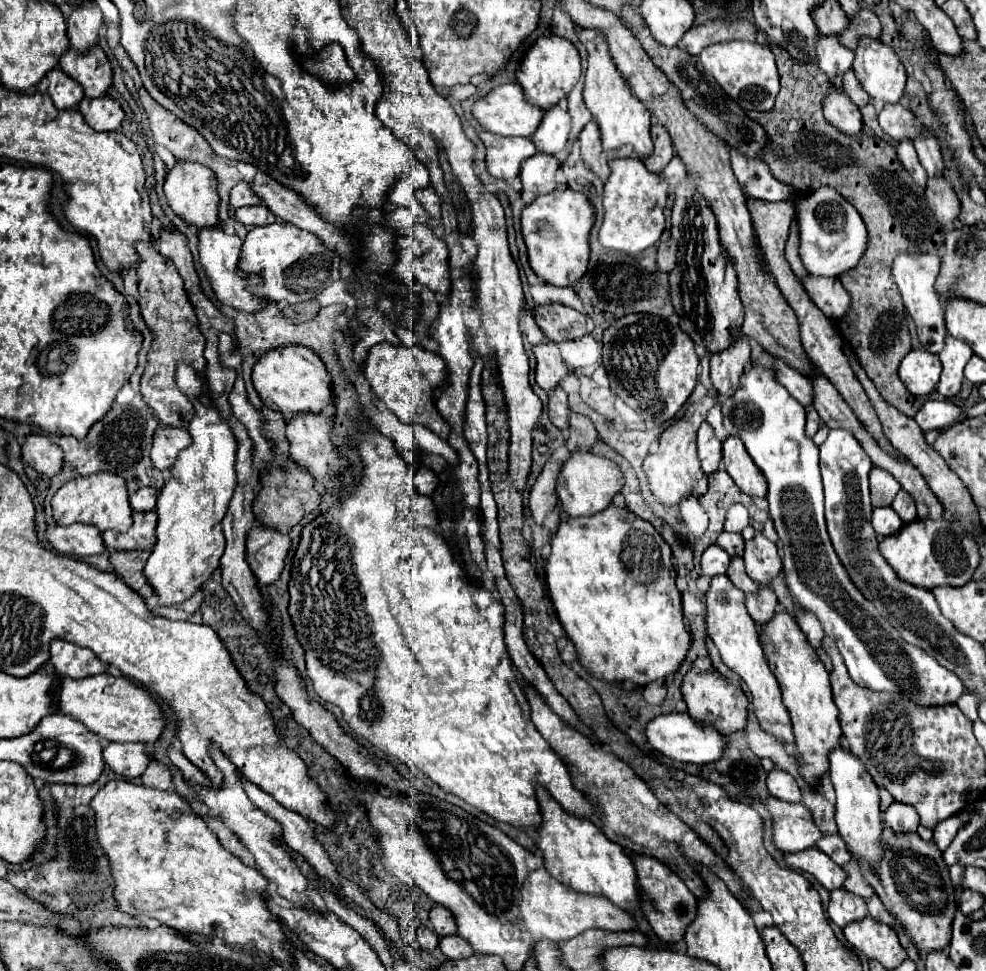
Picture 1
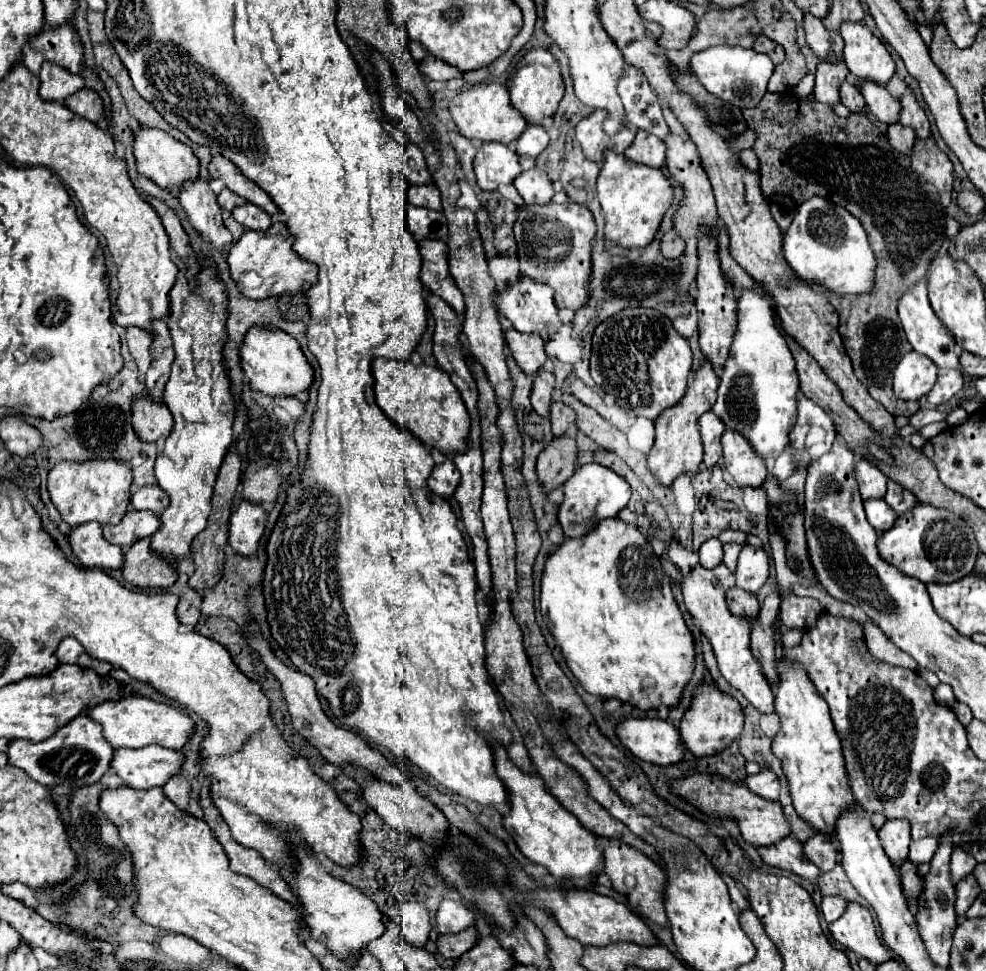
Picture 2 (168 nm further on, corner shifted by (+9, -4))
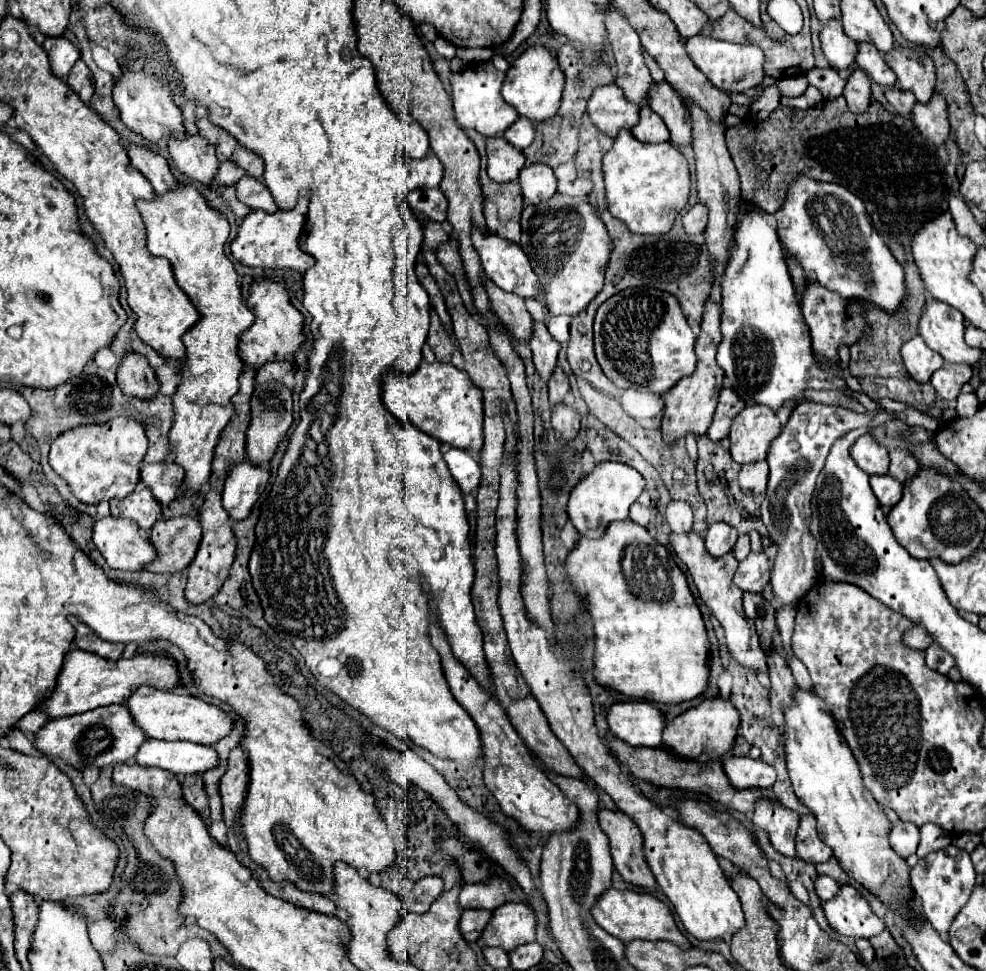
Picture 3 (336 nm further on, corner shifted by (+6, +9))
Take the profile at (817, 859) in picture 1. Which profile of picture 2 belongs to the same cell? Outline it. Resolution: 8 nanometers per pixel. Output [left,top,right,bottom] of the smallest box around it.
[759,836,821,882]

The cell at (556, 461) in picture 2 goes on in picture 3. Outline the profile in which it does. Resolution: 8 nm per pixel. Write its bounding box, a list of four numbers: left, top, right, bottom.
[552,403,580,443]

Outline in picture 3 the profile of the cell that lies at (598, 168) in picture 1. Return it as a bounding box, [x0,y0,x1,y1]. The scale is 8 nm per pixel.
[588,81,640,137]

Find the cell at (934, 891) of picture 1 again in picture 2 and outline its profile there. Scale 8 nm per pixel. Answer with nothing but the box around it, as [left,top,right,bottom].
[901,860,923,912]

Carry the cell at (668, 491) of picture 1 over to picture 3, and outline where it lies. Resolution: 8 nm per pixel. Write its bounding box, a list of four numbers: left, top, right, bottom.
[662,299,724,443]

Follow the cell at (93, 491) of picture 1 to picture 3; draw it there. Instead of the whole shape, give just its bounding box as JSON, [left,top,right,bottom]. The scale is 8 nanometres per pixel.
[50,417,148,505]

